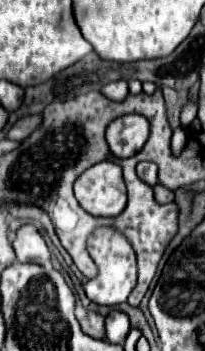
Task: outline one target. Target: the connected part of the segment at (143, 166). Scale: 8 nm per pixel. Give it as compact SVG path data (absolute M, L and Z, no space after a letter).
M147 161L137 163L137 177L141 181L145 181L147 185L155 187L157 185L157 165L155 163L147 163Z

